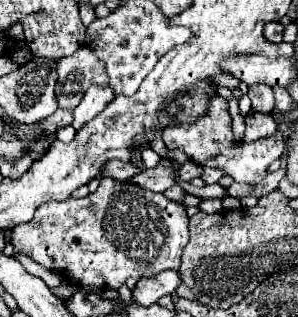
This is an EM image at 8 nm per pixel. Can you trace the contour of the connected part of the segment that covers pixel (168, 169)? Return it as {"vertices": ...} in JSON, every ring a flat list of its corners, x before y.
{"vertices":[[162,155,160,163,154,169,146,169,146,171,134,175,132,181,138,183,138,185,142,185,144,189,162,193,168,187,176,185,176,169,178,169,178,161,168,159,168,157]]}

